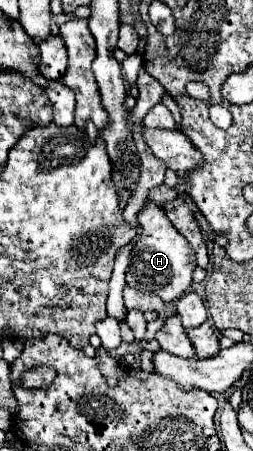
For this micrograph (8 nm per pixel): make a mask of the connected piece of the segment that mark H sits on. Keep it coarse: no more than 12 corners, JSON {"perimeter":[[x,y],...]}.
{"perimeter":[[145,203],[127,285],[179,299],[197,267],[165,211]]}

